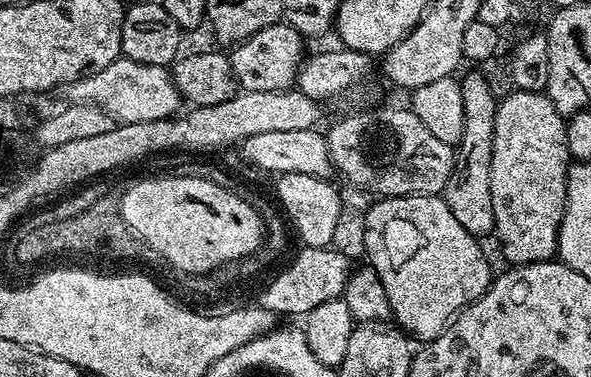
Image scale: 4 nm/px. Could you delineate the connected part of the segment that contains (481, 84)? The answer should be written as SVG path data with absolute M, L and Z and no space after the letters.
M468 73L459 78L462 91L462 107L466 111L466 125L462 127L462 139L455 146L456 162L450 179L443 191L446 207L450 207L454 219L470 231L477 239L484 239L496 228L494 223L494 199L490 195L490 159L494 151L494 115L498 97L492 94L492 87L480 73Z

